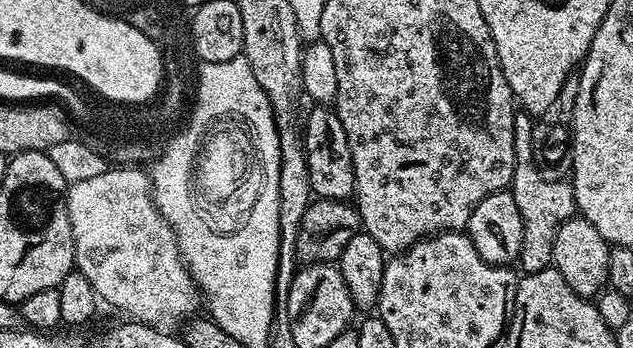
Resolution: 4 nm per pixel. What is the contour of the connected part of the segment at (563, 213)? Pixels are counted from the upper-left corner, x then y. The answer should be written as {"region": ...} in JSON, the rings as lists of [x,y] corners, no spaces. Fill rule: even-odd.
{"region":[[[528,113],[514,114],[515,173],[511,190],[515,197],[515,205],[519,208],[519,217],[523,217],[523,249],[519,249],[517,263],[520,270],[526,275],[539,273],[539,269],[553,266],[555,233],[559,233],[559,225],[563,225],[568,219],[577,215],[577,202],[572,182],[568,178],[554,177],[552,174],[542,171],[535,161],[534,126],[534,116]]]}

